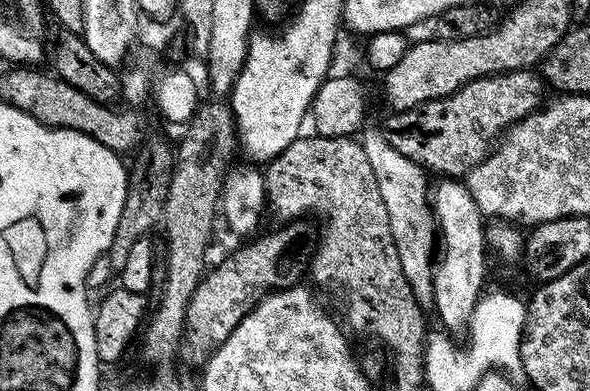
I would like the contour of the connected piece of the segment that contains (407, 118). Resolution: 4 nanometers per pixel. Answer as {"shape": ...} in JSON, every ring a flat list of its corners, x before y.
{"shape":[[535,70,517,72,496,72,494,76,478,76,461,86,448,96,419,104,415,108,406,108,404,112,392,111,381,127,389,146,417,163,430,173,441,172,445,178,466,177,475,166,492,152,493,145,503,136,511,125,535,112,544,103,544,81]]}

